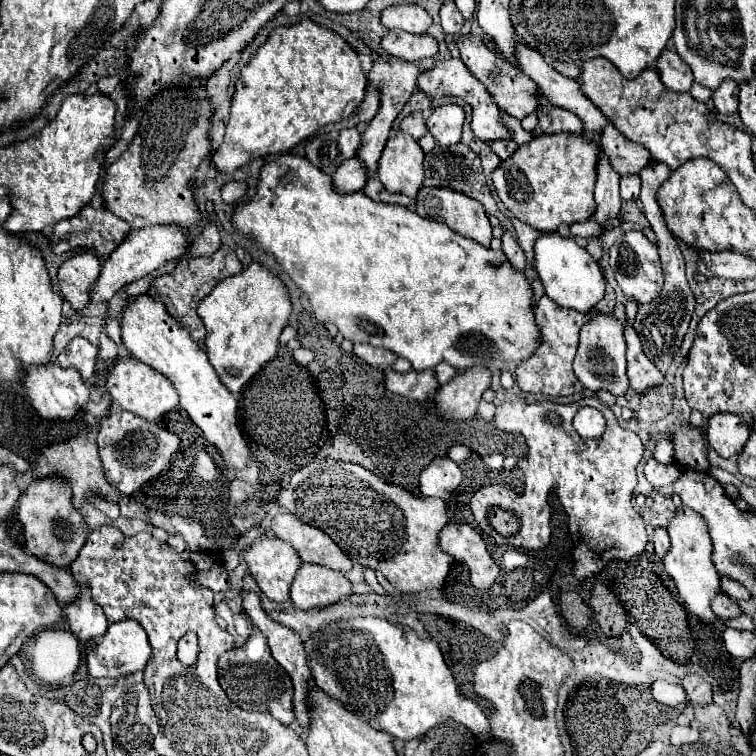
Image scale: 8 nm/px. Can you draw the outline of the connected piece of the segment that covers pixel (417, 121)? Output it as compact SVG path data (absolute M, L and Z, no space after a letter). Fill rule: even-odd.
M413 112L411 116L407 116L403 122L401 122L401 130L411 134L415 140L419 140L421 136L427 134L427 128L425 128L425 118L421 112Z

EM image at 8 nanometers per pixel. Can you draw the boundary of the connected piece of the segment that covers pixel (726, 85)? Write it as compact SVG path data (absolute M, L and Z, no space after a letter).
M725 80L713 92L713 104L719 114L735 114L739 106L739 86L733 80Z

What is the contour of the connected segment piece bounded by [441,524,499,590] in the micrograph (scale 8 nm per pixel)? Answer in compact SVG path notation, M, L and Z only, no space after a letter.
M447 524L441 530L441 548L455 556L457 562L467 564L469 572L475 574L474 583L478 590L487 590L495 584L499 566L487 552L481 534L469 524Z

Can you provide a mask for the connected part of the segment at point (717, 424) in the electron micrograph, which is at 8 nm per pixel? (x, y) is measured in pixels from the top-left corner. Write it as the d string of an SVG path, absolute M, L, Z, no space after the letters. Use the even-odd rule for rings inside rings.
M715 414L709 418L707 442L723 458L739 454L751 434L751 428L735 414Z

